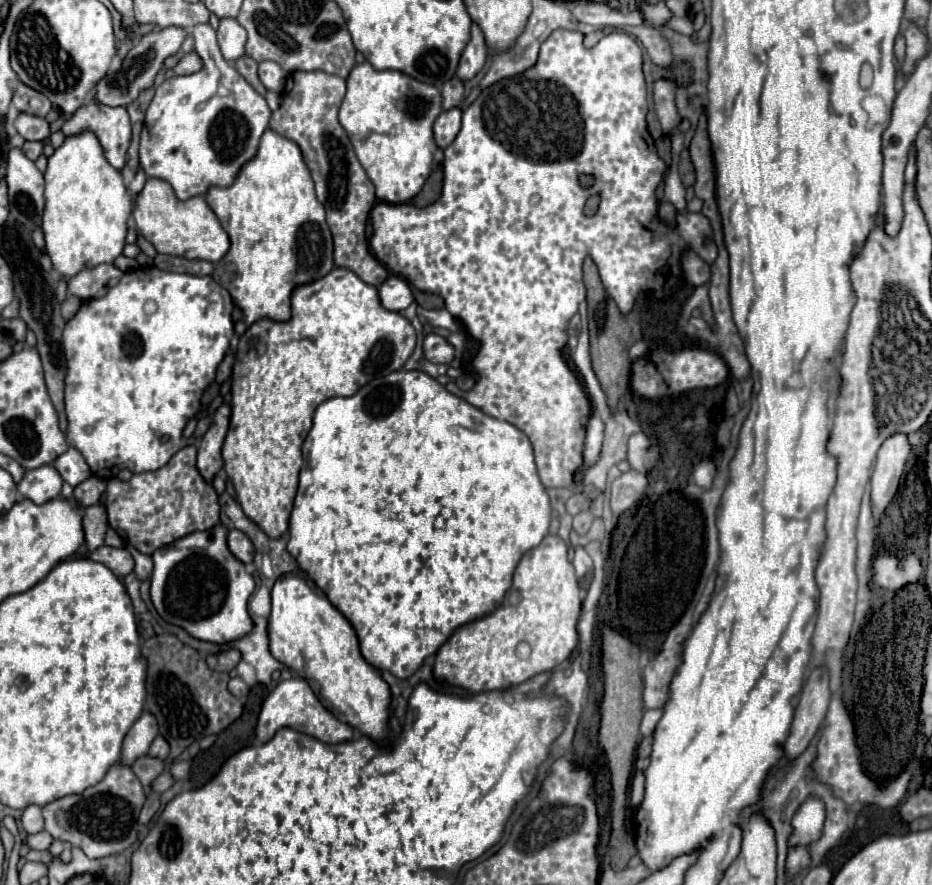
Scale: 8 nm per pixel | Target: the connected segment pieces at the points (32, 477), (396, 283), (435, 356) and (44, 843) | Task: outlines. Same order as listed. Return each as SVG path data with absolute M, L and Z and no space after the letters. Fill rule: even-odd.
M44 466L44 468L34 468L32 472L26 472L22 482L18 484L18 492L24 498L32 500L34 504L44 504L60 496L62 484L64 482L56 472L56 468Z
M394 274L390 278L386 278L384 284L380 284L378 294L380 294L382 306L386 310L394 310L394 312L400 312L400 310L408 308L414 302L412 290L406 284L406 280L400 278L400 276L394 276Z
M428 334L424 338L424 356L434 364L450 364L454 358L454 346L438 334Z
M44 830L38 832L38 834L28 836L28 846L32 850L48 850L50 844L52 844L52 836L48 832L44 832Z

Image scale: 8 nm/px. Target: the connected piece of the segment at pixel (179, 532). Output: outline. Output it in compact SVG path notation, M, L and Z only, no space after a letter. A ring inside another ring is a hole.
M186 446L180 452L172 456L172 460L154 472L142 472L134 474L130 480L110 480L108 490L106 490L106 512L108 512L108 524L118 532L118 536L134 546L142 554L152 554L156 548L166 546L190 532L196 530L208 530L220 524L220 504L218 504L218 494L212 488L208 480L202 478L202 474L196 468L196 448Z

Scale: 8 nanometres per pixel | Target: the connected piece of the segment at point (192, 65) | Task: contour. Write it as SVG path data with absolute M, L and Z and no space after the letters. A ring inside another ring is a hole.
M188 52L178 58L178 64L174 66L174 74L194 74L200 68L202 68L200 56L196 52Z

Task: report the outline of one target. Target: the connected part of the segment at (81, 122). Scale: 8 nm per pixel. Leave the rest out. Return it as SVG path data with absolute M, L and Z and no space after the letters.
M88 100L62 126L62 132L66 136L74 136L86 130L98 138L106 160L116 170L122 170L130 144L130 118L126 108L108 108L96 104L94 100Z

